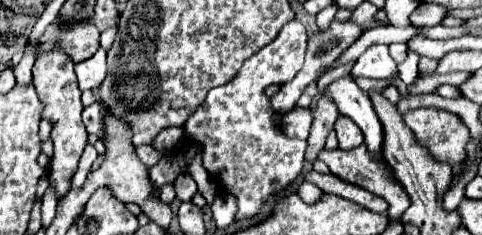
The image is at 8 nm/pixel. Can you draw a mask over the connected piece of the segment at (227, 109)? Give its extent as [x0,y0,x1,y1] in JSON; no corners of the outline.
[183,19,307,219]

